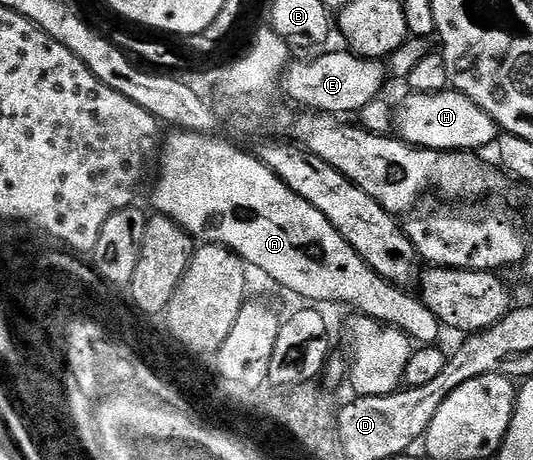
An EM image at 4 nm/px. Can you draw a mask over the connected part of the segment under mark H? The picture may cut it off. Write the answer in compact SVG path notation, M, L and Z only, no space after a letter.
M410 93L407 98L396 113L396 133L417 149L482 151L485 145L493 146L500 136L498 124L462 93Z

